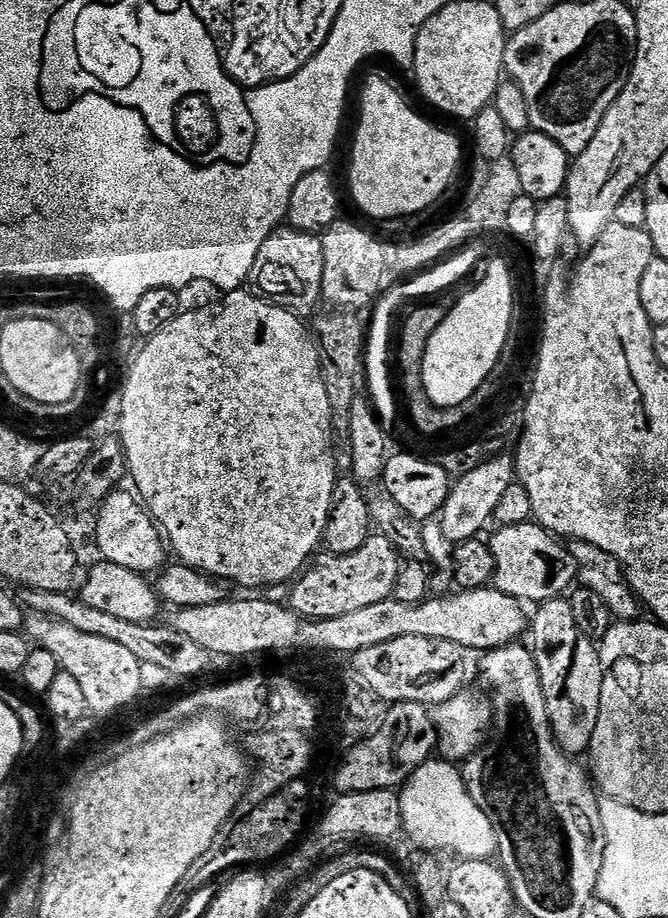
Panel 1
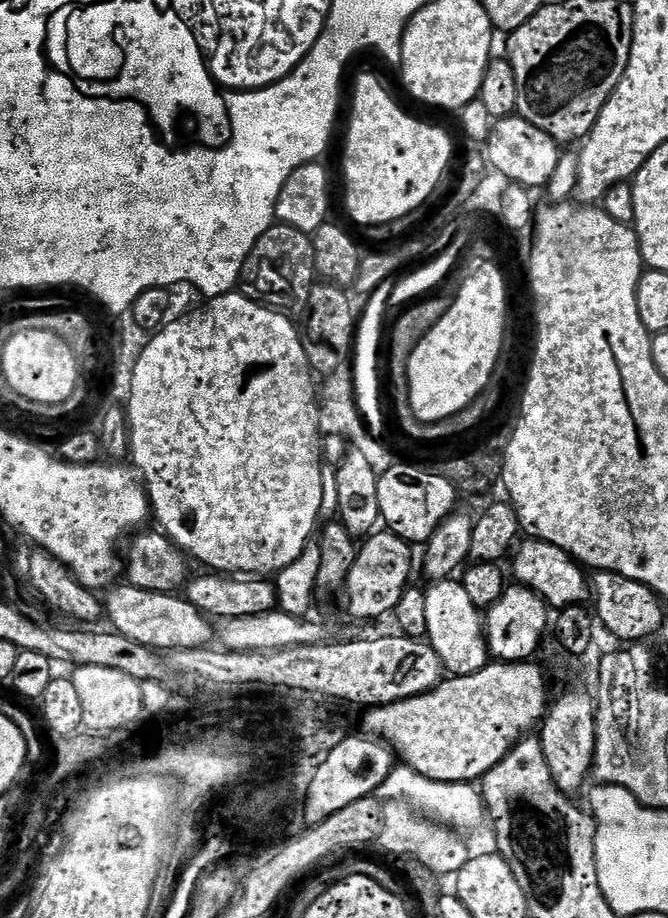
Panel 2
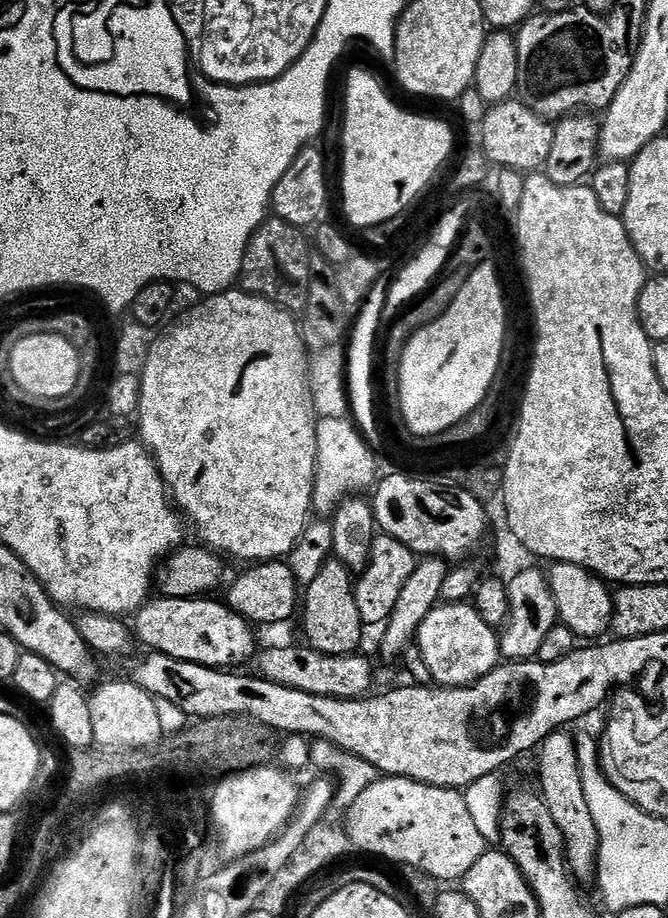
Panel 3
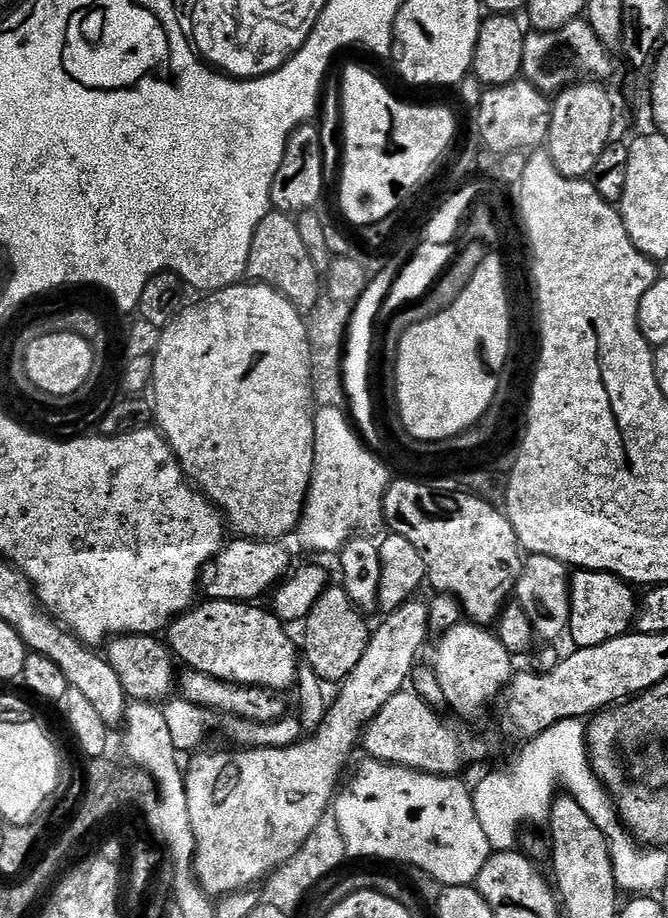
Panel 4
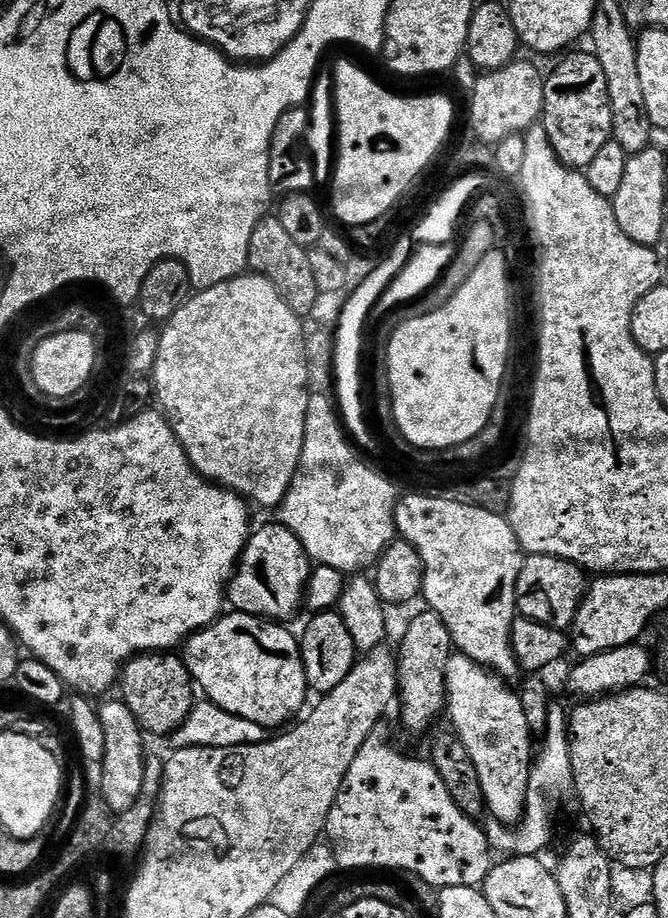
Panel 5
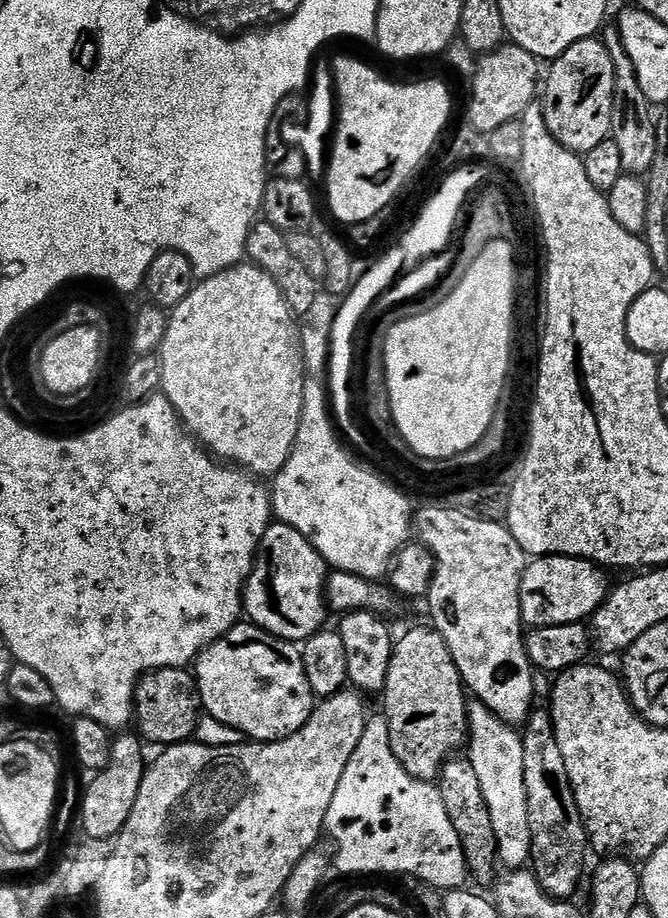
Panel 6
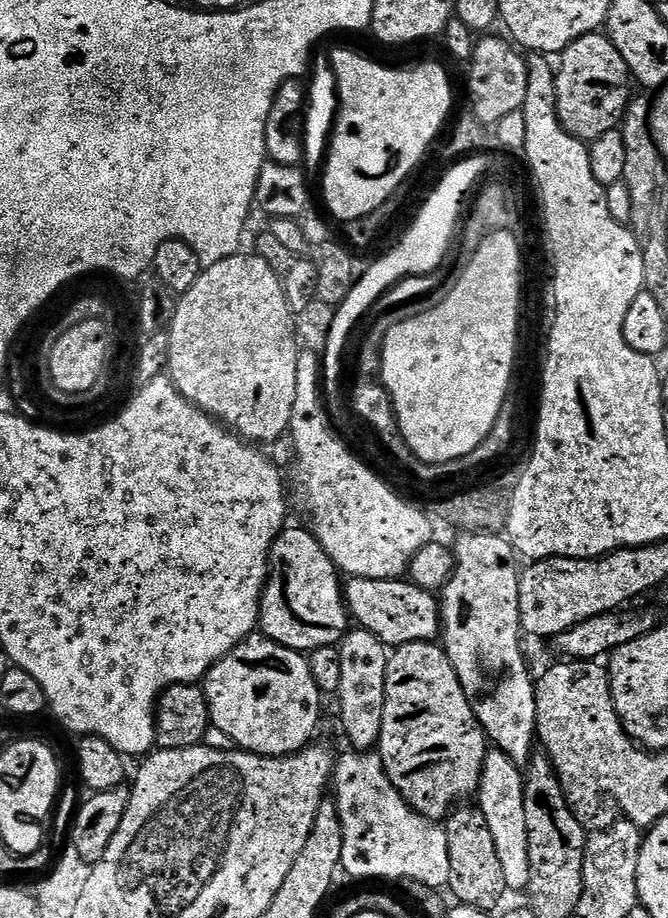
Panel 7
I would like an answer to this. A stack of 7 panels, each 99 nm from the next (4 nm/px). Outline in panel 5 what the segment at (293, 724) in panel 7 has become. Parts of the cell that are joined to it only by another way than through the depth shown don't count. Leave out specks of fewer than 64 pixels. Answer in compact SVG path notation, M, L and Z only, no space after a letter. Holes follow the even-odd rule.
M229 611L221 615L220 619L215 620L211 626L203 628L202 631L196 632L184 641L182 659L188 668L188 673L198 685L199 691L201 688L205 692L203 695L209 701L221 707L222 710L237 715L238 718L256 722L258 726L267 730L280 727L283 729L305 711L304 699L310 696L310 689L306 682L300 642L297 633L292 633L283 623L263 620L260 616L251 616L245 612Z

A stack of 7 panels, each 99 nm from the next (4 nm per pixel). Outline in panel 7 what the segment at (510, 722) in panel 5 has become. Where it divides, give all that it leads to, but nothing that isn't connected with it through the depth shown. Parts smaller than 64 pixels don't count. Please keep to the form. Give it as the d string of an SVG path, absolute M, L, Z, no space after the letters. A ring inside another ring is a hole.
M491 749L484 760L476 800L494 839L501 867L503 867L507 891L511 893L527 891L530 880L529 832L526 829L524 811L524 786L525 777L521 767L501 751Z

